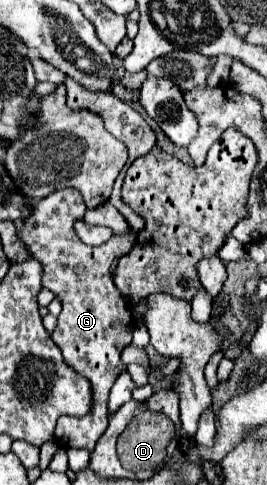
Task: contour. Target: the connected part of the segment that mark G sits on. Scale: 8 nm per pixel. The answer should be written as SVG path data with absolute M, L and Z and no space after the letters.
M62 188L36 202L36 212L24 220L24 230L18 236L26 242L32 258L44 264L42 286L52 290L62 302L58 328L52 332L54 342L60 346L66 364L76 368L92 382L94 404L88 416L62 416L57 420L55 437L67 448L94 450L98 438L108 428L108 394L118 374L126 368L120 352L130 344L134 332L134 318L130 304L118 292L110 266L114 258L124 256L136 242L136 232L130 236L114 236L106 244L92 248L86 246L74 232L74 220L82 218L86 204L76 188Z

